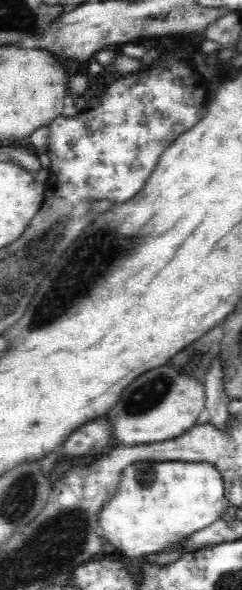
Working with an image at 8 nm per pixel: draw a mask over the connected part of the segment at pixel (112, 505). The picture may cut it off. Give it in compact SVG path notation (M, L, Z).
M136 461L122 472L114 495L100 509L98 528L122 555L134 559L172 548L172 544L222 518L226 505L223 477L216 466L206 461Z

